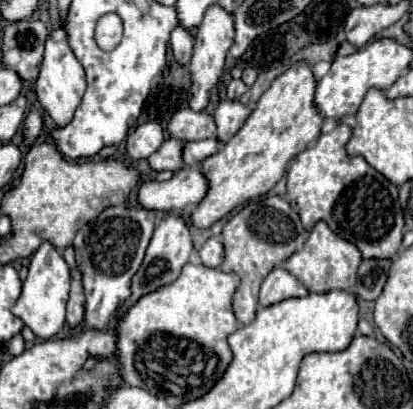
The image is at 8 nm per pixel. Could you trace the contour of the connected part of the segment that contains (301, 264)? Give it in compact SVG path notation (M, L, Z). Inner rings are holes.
M317 222L315 228L311 230L303 250L295 252L285 264L283 268L289 270L289 274L293 274L297 280L301 280L301 284L309 290L309 292L329 292L329 290L351 290L351 286L357 280L357 268L363 262L361 252L351 244L345 242L343 238L337 238L337 234L333 234L329 230L329 226L325 226L325 222Z

